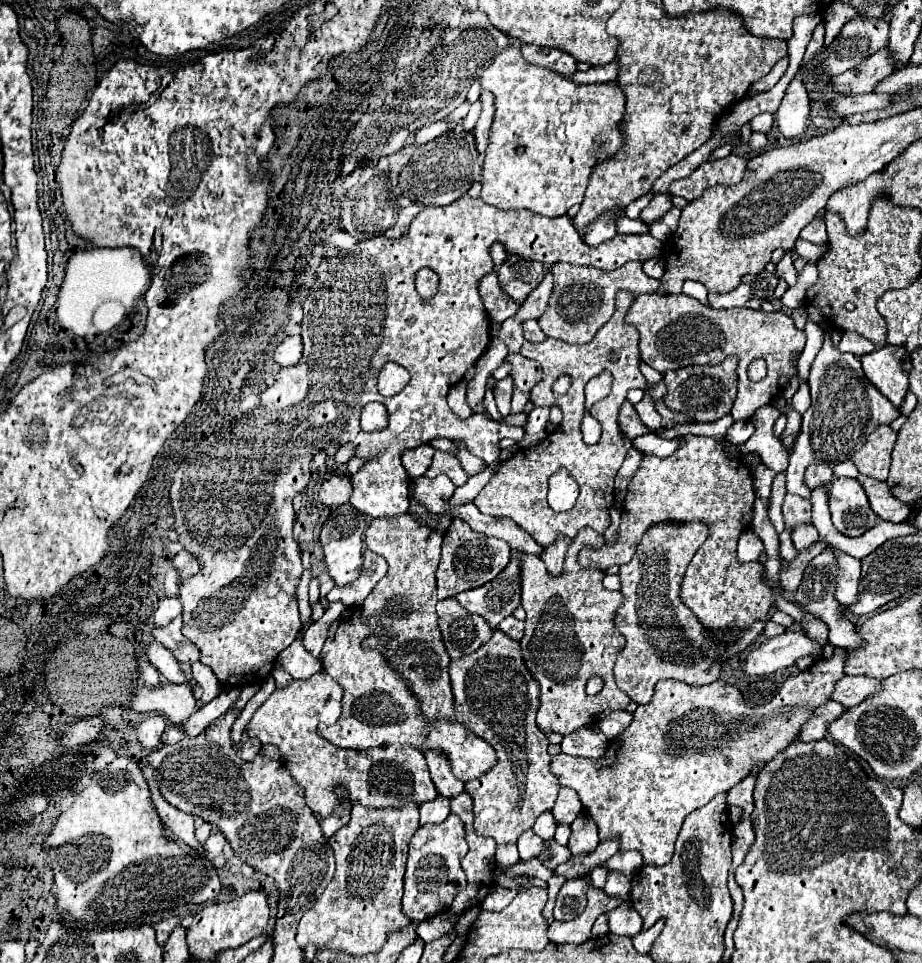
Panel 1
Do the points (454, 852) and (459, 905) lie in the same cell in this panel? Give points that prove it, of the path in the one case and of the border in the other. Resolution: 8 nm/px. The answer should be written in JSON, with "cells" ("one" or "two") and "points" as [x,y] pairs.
{"cells":"two","points":[[445,914],[450,909],[456,894],[464,891],[464,888],[467,886],[467,876],[462,868],[462,860],[469,850],[465,839],[465,827]]}

